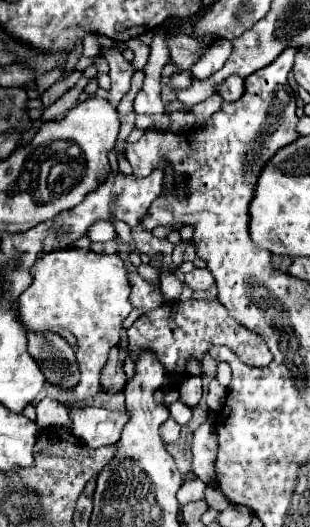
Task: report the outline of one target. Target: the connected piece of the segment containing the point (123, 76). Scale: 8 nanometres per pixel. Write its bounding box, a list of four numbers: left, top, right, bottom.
[100,47,134,107]

